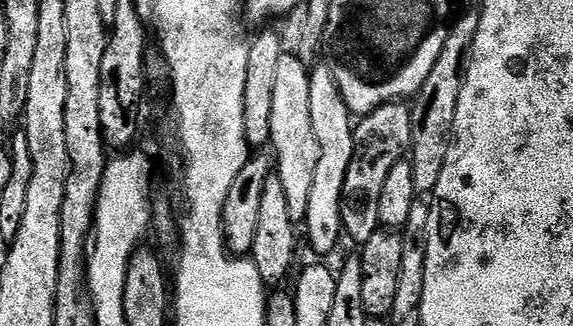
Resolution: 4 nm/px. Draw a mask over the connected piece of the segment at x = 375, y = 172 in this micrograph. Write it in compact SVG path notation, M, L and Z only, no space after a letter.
M407 103L383 104L363 117L355 125L356 145L354 158L350 158L350 170L346 174L344 189L340 195L342 218L347 239L352 239L356 246L363 246L373 232L377 231L378 201L382 194L386 177L390 170L412 147L412 110Z

